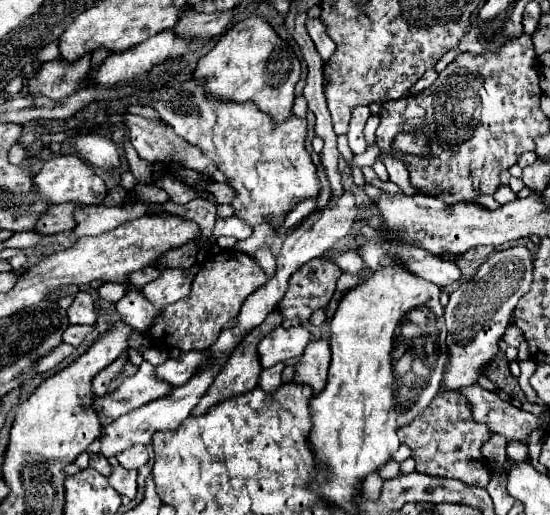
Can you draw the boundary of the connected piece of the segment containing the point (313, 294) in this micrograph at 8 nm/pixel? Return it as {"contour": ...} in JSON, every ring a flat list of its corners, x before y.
{"contour":[[319,256,311,262,307,262,301,270,295,272,295,276,291,276,291,284,279,304,281,312,283,312,283,326,289,328,289,326,295,326,295,324,303,324,311,318,311,314,323,306,329,304,333,292,335,292,335,282,339,278,341,270,339,266,329,258,329,256]]}

